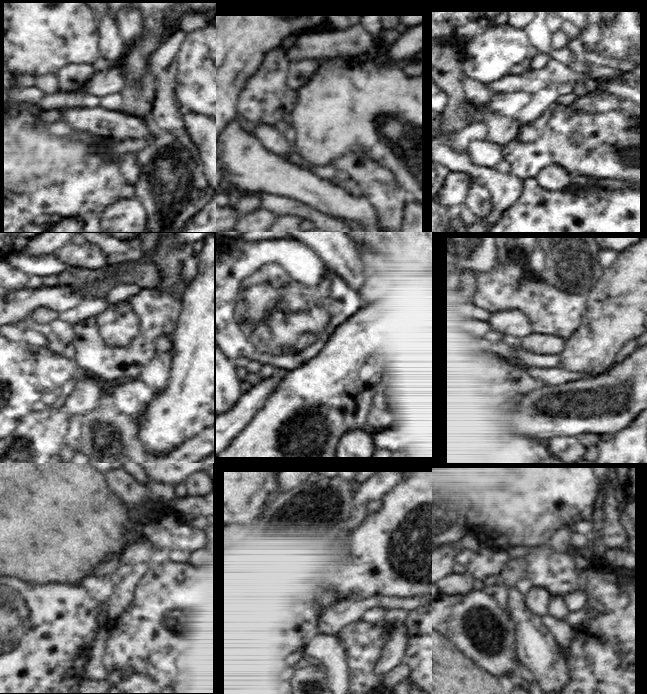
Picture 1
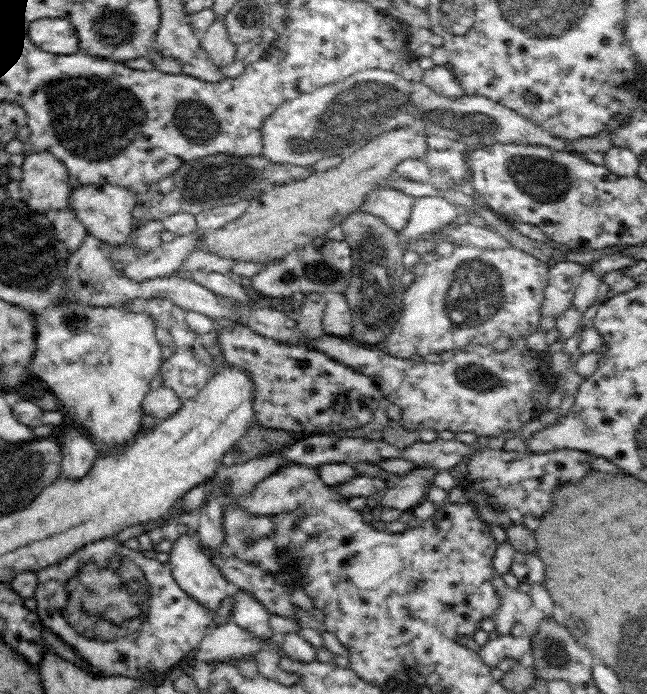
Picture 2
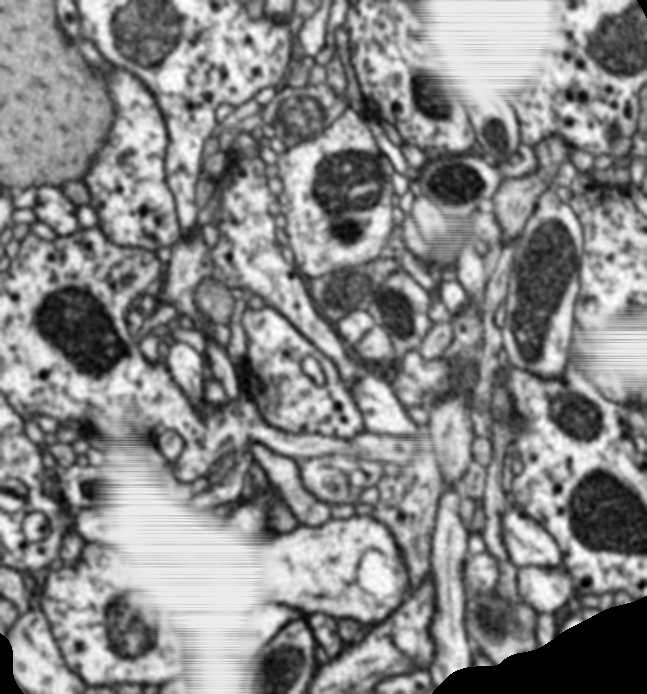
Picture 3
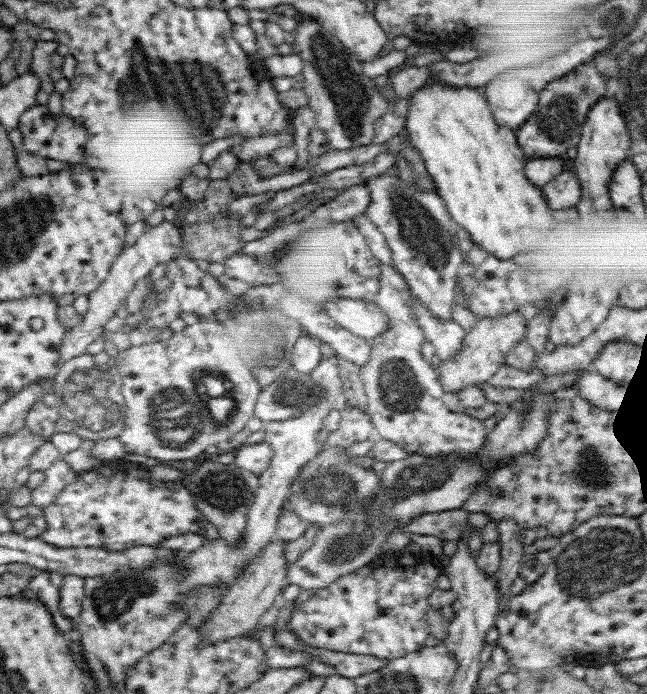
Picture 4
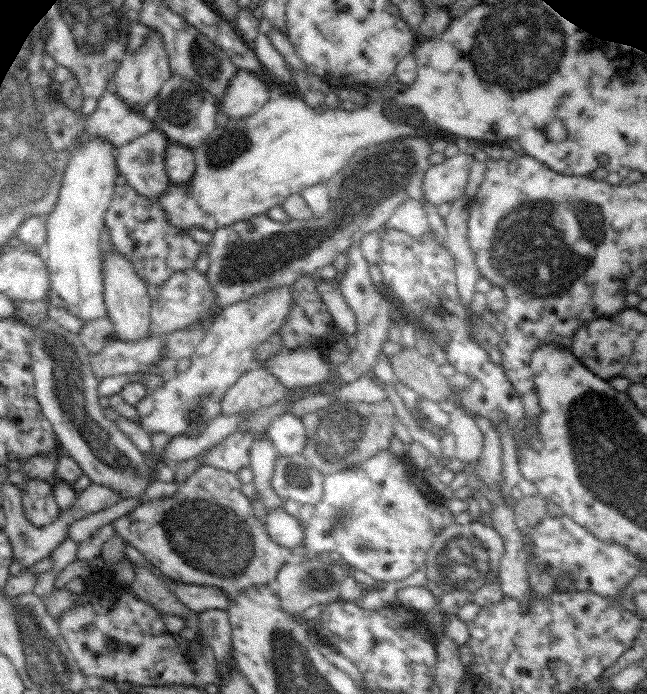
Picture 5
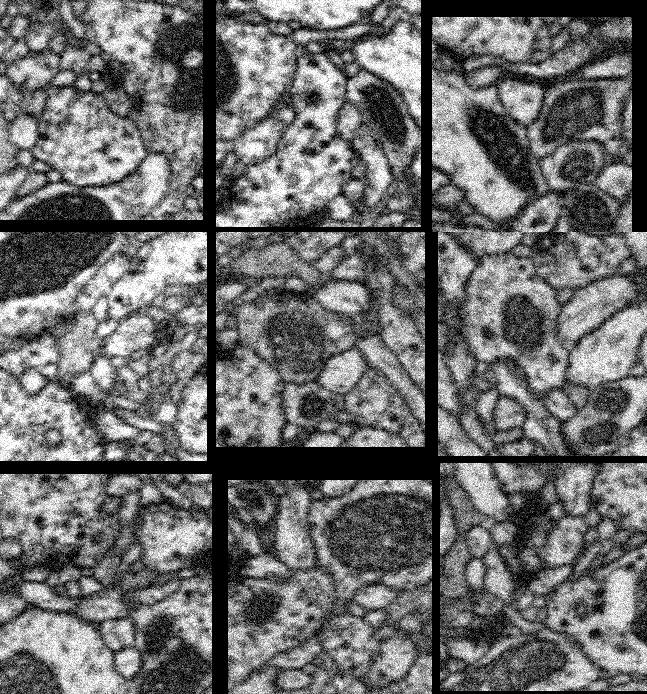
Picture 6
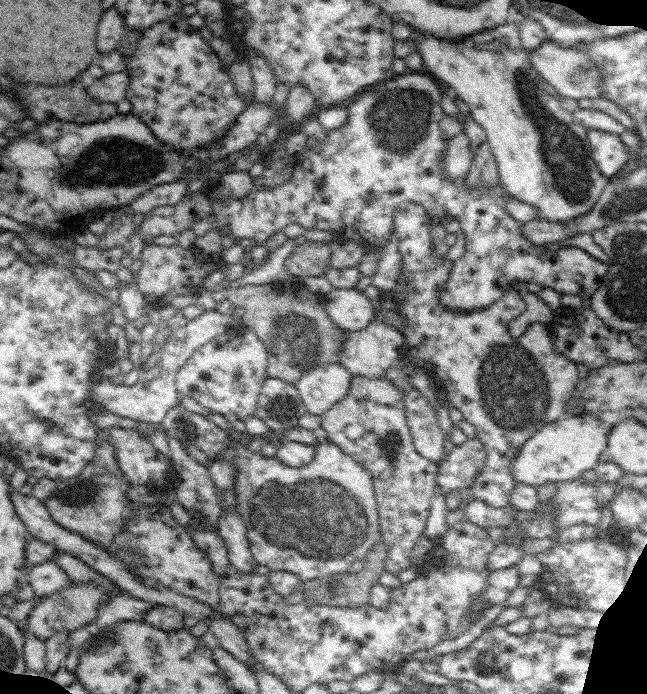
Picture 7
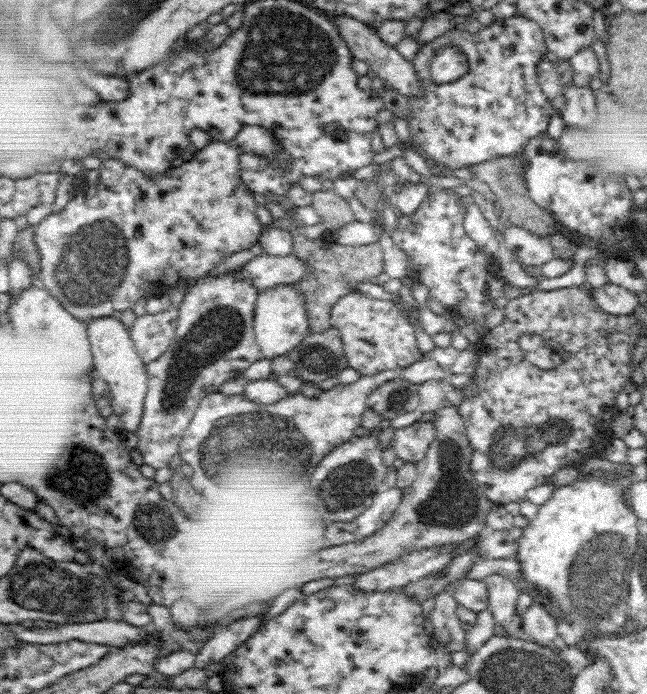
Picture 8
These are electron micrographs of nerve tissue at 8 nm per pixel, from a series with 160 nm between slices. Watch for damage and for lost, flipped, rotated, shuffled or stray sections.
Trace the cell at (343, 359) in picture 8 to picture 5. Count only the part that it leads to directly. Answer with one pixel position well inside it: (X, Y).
(293, 478)

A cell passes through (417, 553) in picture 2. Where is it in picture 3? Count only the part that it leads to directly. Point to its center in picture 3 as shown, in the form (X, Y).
(50, 334)

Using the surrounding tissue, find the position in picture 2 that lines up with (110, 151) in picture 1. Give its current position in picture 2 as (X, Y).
(295, 572)

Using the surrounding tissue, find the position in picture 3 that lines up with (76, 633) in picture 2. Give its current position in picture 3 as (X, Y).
(118, 659)

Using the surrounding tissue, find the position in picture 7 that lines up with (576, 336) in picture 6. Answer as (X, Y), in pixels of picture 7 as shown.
(558, 424)

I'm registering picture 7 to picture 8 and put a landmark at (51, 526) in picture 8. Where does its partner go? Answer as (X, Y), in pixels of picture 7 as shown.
(472, 641)

